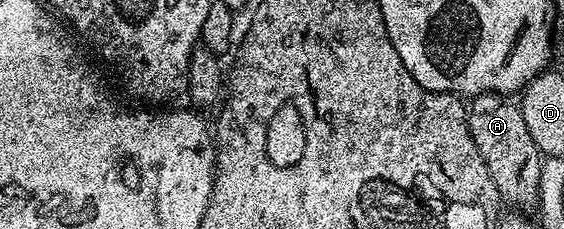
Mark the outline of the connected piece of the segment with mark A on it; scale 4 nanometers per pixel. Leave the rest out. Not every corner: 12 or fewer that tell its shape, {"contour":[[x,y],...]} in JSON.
{"contour":[[485,93],[468,126],[502,201],[534,205],[542,153],[520,107]]}

